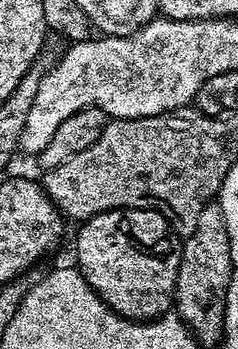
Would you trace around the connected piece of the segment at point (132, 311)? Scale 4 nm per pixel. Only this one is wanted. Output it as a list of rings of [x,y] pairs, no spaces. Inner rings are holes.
[[[107,210],[101,214],[95,214],[92,218],[83,219],[83,221],[79,223],[79,226],[80,231],[76,234],[75,265],[78,267],[81,276],[86,280],[86,284],[90,284],[90,288],[96,291],[96,294],[111,310],[118,312],[123,318],[132,318],[135,322],[146,322],[153,318],[159,318],[160,315],[167,314],[173,309],[182,242],[176,231],[169,226],[168,222],[157,210]]]

